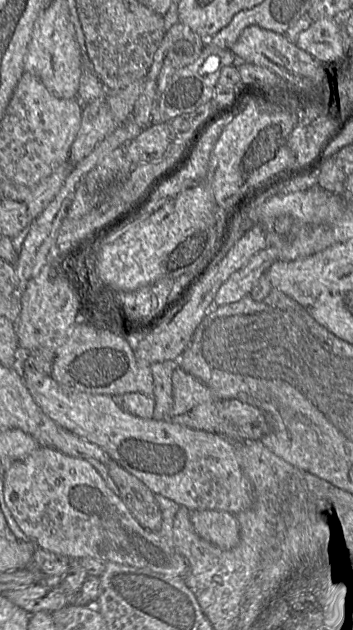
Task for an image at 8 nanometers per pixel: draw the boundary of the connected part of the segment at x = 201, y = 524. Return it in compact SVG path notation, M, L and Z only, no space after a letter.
M193 510L190 519L200 537L222 550L233 549L239 543L239 524L231 513Z

